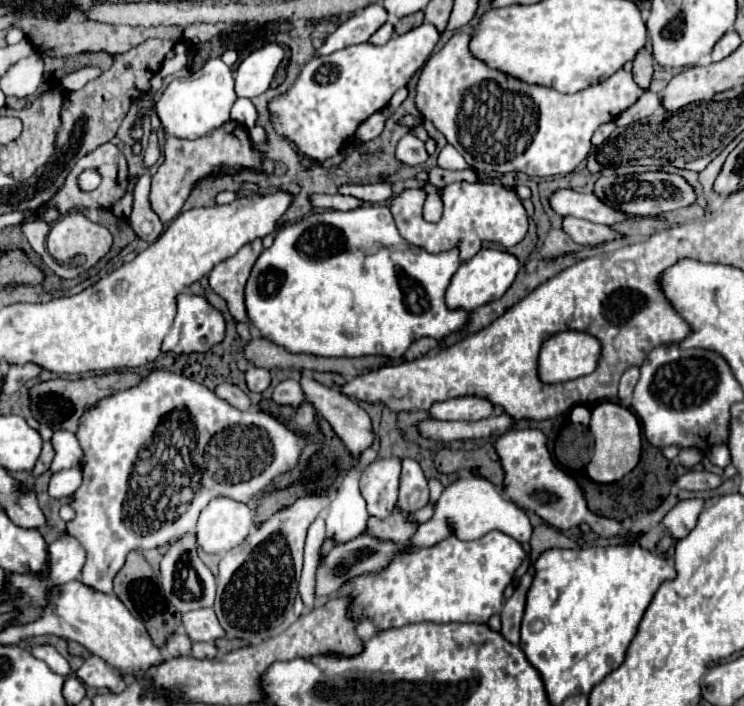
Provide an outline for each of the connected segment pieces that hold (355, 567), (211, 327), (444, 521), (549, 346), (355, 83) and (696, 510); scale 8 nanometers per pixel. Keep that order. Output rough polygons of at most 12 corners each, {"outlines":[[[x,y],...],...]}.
{"outlines":[[[370,535],[334,547],[316,571],[316,597],[332,599],[346,579],[390,559]],[[184,291],[162,343],[176,355],[206,353],[226,337],[222,313]],[[470,471],[444,489],[418,547],[496,529],[530,541],[528,515]],[[586,331],[550,335],[538,357],[542,383],[598,367],[602,343]],[[420,25],[310,59],[270,103],[302,155],[334,157],[424,67]],[[702,499],[680,501],[664,527],[674,539],[686,537],[704,509]]]}

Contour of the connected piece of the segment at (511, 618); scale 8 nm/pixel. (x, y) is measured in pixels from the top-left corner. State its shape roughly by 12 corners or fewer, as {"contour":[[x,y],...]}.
{"contour":[[524,573],[514,595],[506,601],[500,617],[500,633],[520,641],[526,591],[532,575]]}

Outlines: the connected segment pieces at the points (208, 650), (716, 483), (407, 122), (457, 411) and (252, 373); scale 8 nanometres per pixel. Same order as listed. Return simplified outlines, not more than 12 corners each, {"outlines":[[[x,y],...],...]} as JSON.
{"outlines":[[[194,643],[192,655],[196,659],[212,659],[218,649],[210,643]],[[688,471],[676,485],[688,491],[710,491],[722,477],[708,471]],[[404,115],[398,125],[406,129],[420,127],[426,121],[424,115]],[[482,397],[434,403],[438,421],[480,421],[494,405]],[[250,365],[246,385],[262,393],[270,385],[270,371]]]}

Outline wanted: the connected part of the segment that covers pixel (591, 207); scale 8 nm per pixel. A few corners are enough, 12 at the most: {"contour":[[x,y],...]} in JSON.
{"contour":[[558,189],[550,205],[558,215],[612,225],[626,217],[596,195]]}

